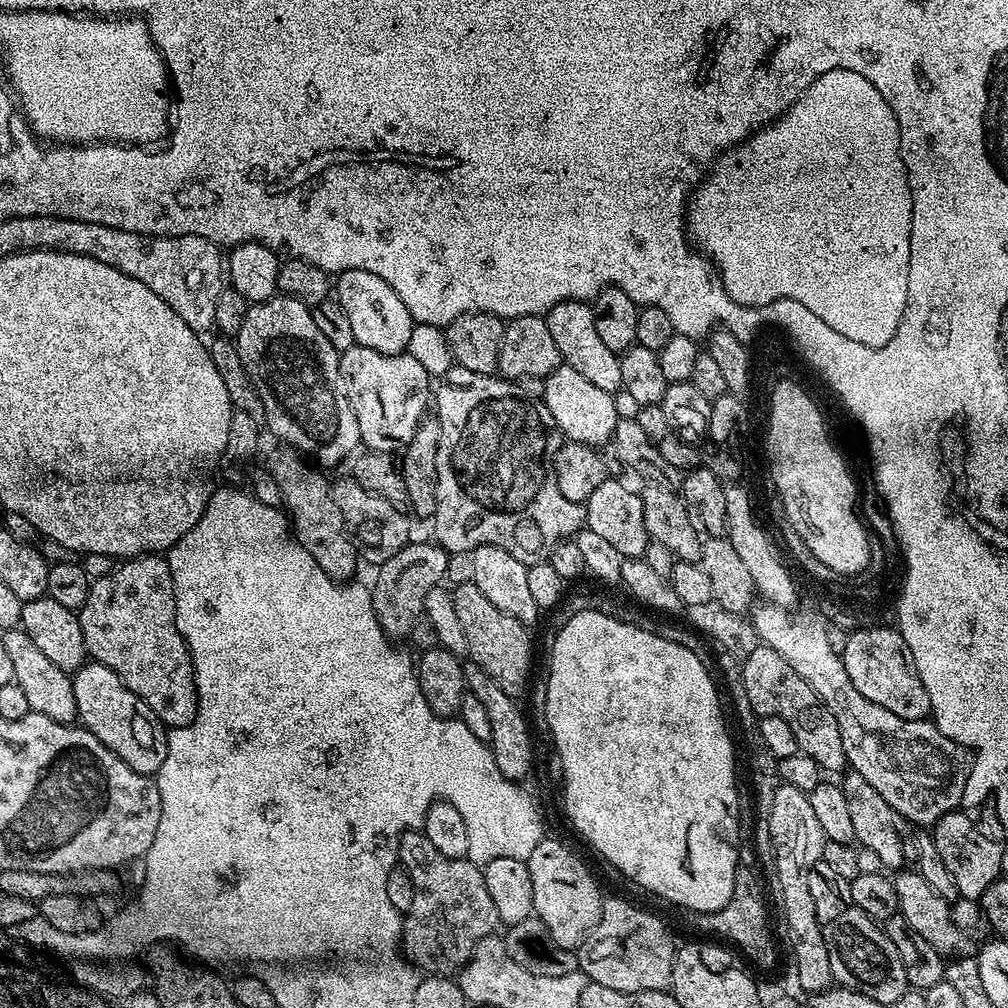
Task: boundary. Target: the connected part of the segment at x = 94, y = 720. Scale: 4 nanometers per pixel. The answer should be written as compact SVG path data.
M86 662L72 676L74 686L74 698L76 702L76 714L79 723L93 732L111 752L118 754L122 762L126 762L134 770L138 770L143 776L152 776L160 771L162 762L166 762L166 750L168 749L169 729L158 718L154 710L134 690L130 690L122 682L122 678L110 666L95 662Z

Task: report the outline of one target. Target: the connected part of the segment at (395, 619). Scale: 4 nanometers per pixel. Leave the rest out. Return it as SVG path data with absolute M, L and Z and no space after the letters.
M410 542L394 558L375 569L376 581L370 584L374 614L382 626L382 630L389 638L408 636L417 631L424 616L426 594L437 587L449 575L448 559L450 553L435 542L416 544Z

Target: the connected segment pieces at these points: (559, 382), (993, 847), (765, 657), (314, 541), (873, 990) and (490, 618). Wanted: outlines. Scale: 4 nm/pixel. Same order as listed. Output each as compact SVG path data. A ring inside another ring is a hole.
M561 366L553 370L542 381L544 400L548 403L546 412L552 415L552 420L565 432L567 439L574 444L591 444L593 446L607 445L612 438L612 431L616 428L616 397L611 392L594 386L578 370Z
M957 810L943 816L934 828L934 839L938 854L942 854L942 862L946 862L946 870L954 874L954 882L958 886L961 897L966 900L979 901L979 898L995 881L1001 879L1004 868L1004 852L996 840L991 840L982 829L964 813Z
M758 646L744 658L742 683L745 696L749 698L757 717L776 715L782 718L793 731L799 751L809 756L825 773L843 773L849 767L846 746L842 746L842 730L838 730L838 718L830 714L806 678L802 678L802 674L798 674L798 670L794 670L794 666L790 666L790 662L778 654L778 650Z
M284 446L279 450L281 452L273 458L272 464L270 463L270 471L278 490L282 490L283 507L297 508L297 512L291 513L290 516L296 541L311 554L314 562L318 562L318 566L325 568L333 577L350 575L356 568L358 549L352 537L348 535L343 511L324 512L336 504L327 478L322 473L315 472L320 470L313 467L295 448Z
M850 906L834 923L827 925L825 944L829 950L832 979L839 987L853 988L885 1006L894 1006L898 998L902 998L902 994L909 991L910 985L906 978L906 970L902 966L902 958L898 958L898 950L891 935L880 928L883 927L877 921L871 920L859 906Z
M474 583L458 584L451 589L454 598L454 610L458 614L458 619L462 621L462 630L466 634L468 643L468 656L506 694L514 698L520 698L520 695L528 688L528 679L532 676L532 636L529 625L518 622L518 618L510 618L506 610L498 610L482 590Z

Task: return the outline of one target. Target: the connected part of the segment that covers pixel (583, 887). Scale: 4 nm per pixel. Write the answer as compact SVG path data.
M551 838L540 840L527 861L534 886L533 913L546 922L558 946L579 949L580 943L598 926L604 909L605 897L600 896L595 874L562 841Z

